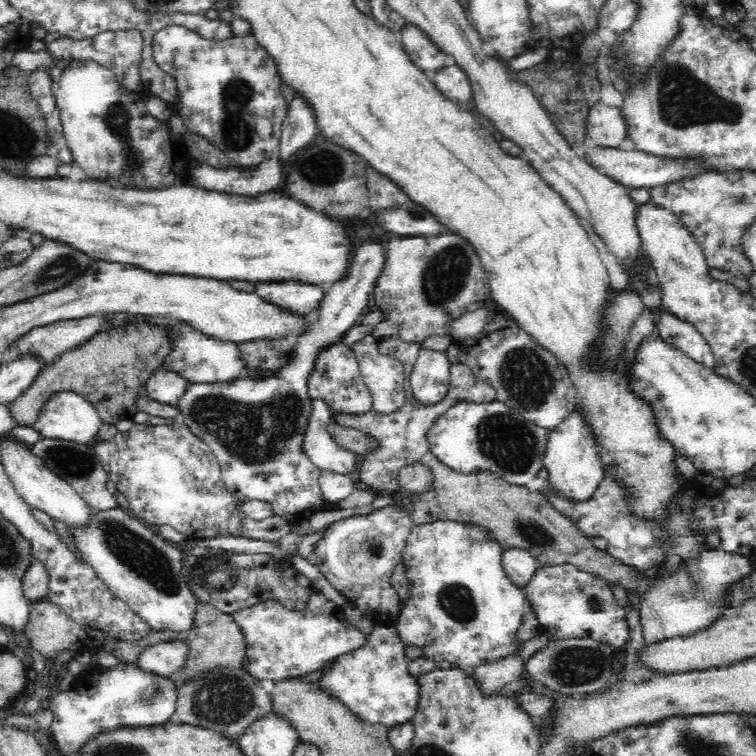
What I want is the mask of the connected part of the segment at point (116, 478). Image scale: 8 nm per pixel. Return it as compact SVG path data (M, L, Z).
M181 419L162 422L154 426L135 424L128 432L116 432L110 440L98 437L92 442L107 478L116 483L117 490L130 503L131 514L154 527L165 524L181 531L189 539L214 538L220 535L236 536L242 513L233 494L221 480L221 469L212 448L194 435Z

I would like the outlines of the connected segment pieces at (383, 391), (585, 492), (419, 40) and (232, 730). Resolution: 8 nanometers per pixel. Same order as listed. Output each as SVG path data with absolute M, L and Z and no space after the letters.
M373 334L351 344L360 372L372 397L373 409L388 414L406 402L405 364L378 350L379 339Z
M578 411L566 417L556 428L547 435L547 444L543 456L543 468L548 473L548 487L570 505L586 504L598 492L601 480L606 476L598 459L597 449L586 429Z
M407 21L399 32L404 50L420 70L437 70L455 63L455 58L444 52L418 25Z
M218 664L210 670L200 670L192 676L186 676L179 682L176 712L170 721L216 730L236 740L250 722L272 710L270 693L262 687L260 678L243 665L230 668Z

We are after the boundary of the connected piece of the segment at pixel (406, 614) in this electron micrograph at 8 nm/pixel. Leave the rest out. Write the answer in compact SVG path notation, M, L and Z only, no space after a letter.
M434 520L428 524L412 527L410 534L407 536L407 545L403 552L403 561L406 563L406 586L407 596L402 600L401 610L394 620L394 625L399 632L402 642L405 644L414 644L421 650L426 658L433 658L440 665L451 665L458 668L467 668L472 670L474 666L486 662L486 660L500 660L500 656L506 656L510 650L516 646L516 633L523 615L526 613L526 598L522 588L514 584L507 578L506 572L502 565L502 548L487 528L472 524L462 520Z

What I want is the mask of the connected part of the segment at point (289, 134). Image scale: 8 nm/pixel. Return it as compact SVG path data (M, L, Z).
M296 93L288 103L284 114L283 129L279 142L280 158L286 162L297 150L304 148L319 138L318 119L312 100L306 95Z

